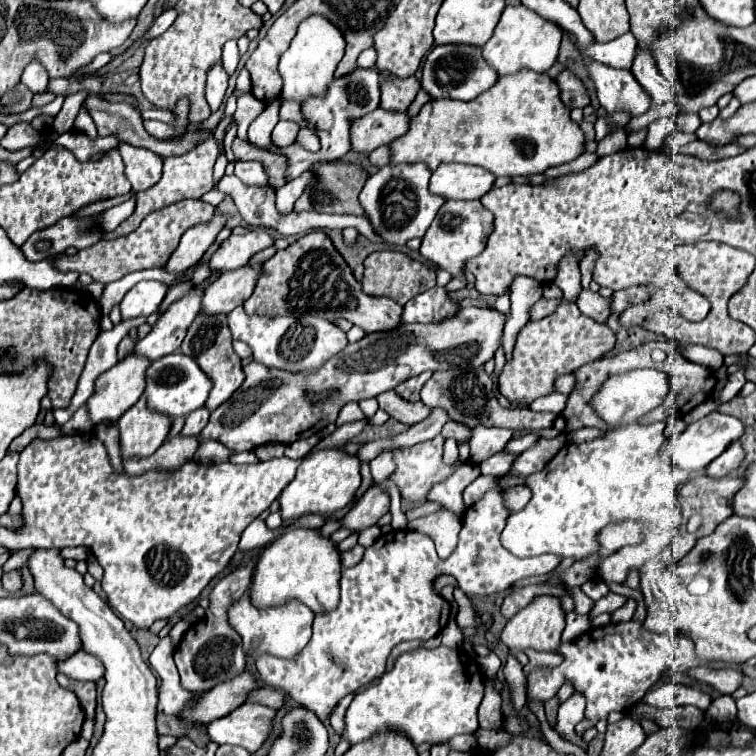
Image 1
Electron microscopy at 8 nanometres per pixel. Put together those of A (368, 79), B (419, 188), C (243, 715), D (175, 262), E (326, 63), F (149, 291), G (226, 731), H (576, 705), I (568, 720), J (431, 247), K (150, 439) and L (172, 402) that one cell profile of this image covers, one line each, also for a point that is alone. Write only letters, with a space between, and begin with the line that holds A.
A
B
C G
D
E
F
H I
J
K
L

